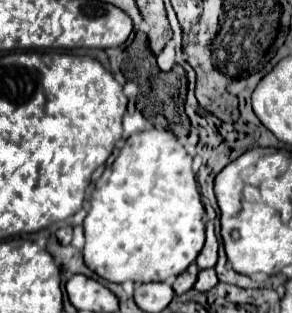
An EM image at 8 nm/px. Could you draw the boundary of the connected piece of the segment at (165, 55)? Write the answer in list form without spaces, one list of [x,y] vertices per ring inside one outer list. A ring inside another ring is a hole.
[[[166,45],[164,51],[158,55],[158,67],[162,71],[170,71],[174,65],[174,45]]]

